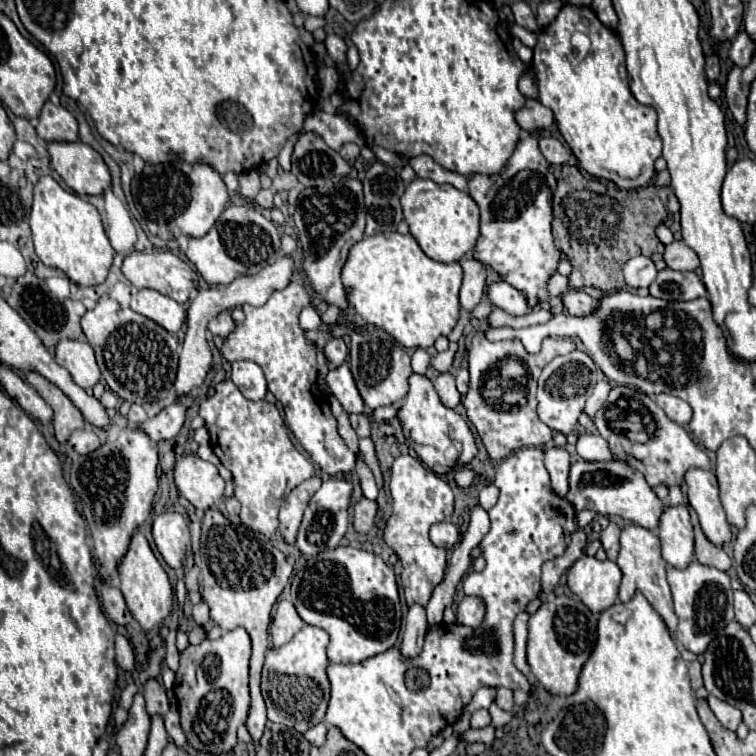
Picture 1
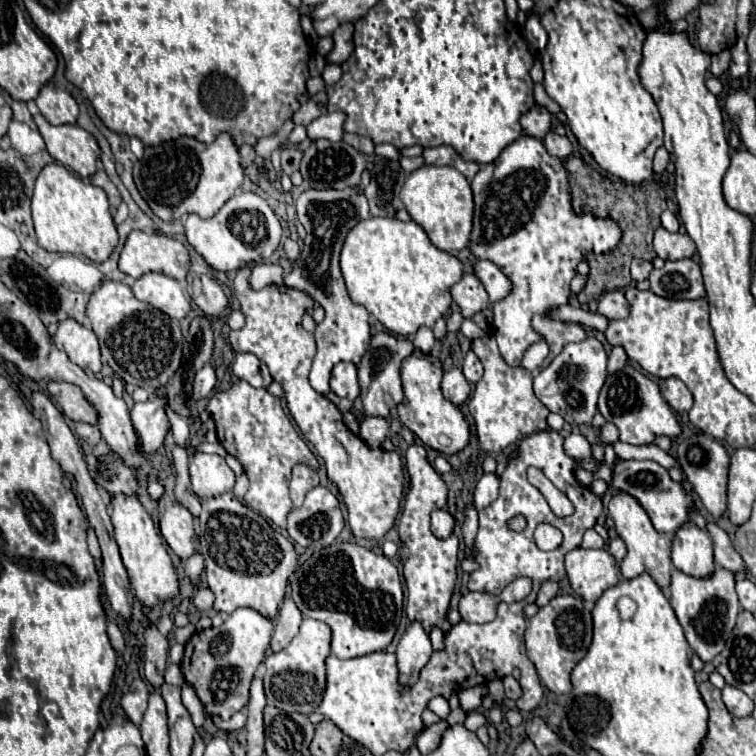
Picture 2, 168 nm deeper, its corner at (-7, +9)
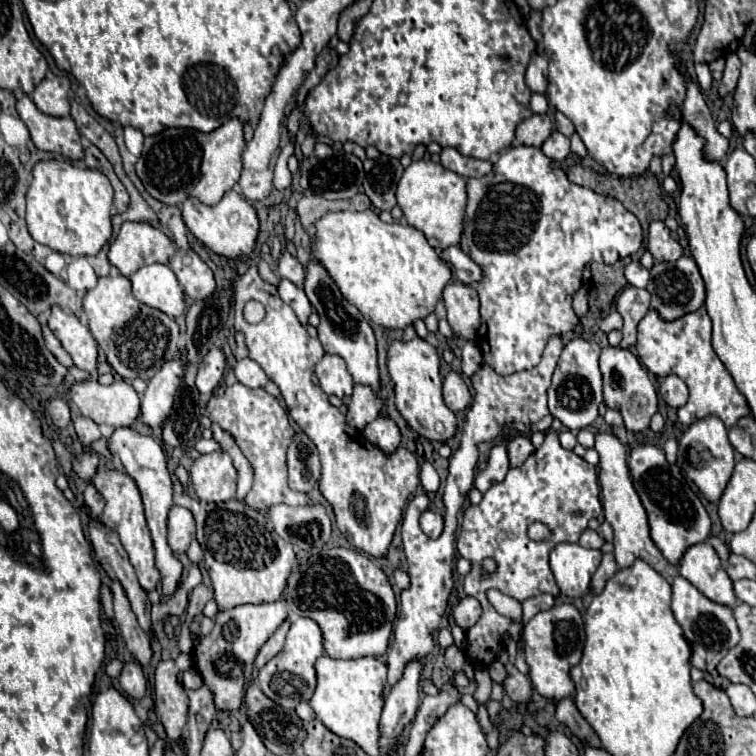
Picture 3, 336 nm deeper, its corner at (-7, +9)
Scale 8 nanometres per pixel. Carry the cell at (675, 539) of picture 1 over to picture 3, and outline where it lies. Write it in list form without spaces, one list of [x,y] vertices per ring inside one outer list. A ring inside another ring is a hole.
[[[709,543],[687,549],[679,565],[679,575],[693,583],[707,599],[727,607],[735,605],[733,581],[723,569],[717,551]]]

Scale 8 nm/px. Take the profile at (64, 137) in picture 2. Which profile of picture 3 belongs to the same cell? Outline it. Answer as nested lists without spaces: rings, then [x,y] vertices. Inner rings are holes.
[[[23,95],[15,107],[37,149],[65,155],[71,161],[81,159],[83,145],[71,117],[51,117],[41,113],[27,95]]]

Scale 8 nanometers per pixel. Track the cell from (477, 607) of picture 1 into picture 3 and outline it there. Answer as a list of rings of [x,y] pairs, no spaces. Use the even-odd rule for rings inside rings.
[[[465,597],[459,601],[459,605],[453,609],[455,623],[467,633],[481,617],[481,605],[477,605],[477,599]]]

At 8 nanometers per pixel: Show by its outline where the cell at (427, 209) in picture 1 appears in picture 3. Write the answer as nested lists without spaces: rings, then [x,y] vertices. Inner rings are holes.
[[[413,161],[399,179],[397,185],[397,205],[401,207],[407,223],[419,229],[433,249],[447,249],[459,245],[461,239],[461,221],[465,215],[467,193],[465,179],[439,163],[433,161]]]

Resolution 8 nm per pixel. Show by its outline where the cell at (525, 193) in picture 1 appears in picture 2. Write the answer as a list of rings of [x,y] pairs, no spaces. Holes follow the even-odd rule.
[[[521,135],[517,141],[503,149],[501,157],[495,163],[483,165],[471,181],[471,189],[475,197],[471,251],[477,259],[493,261],[513,281],[513,293],[509,293],[509,297],[501,299],[499,303],[493,303],[493,335],[503,359],[509,365],[519,365],[525,349],[541,339],[541,335],[537,335],[531,327],[531,317],[537,313],[547,313],[547,309],[553,305],[567,303],[571,295],[569,283],[575,277],[577,263],[589,249],[597,253],[613,251],[619,243],[621,229],[615,221],[601,221],[593,215],[579,217],[571,211],[565,167],[557,157],[547,153],[541,139],[535,139],[531,135]]]

